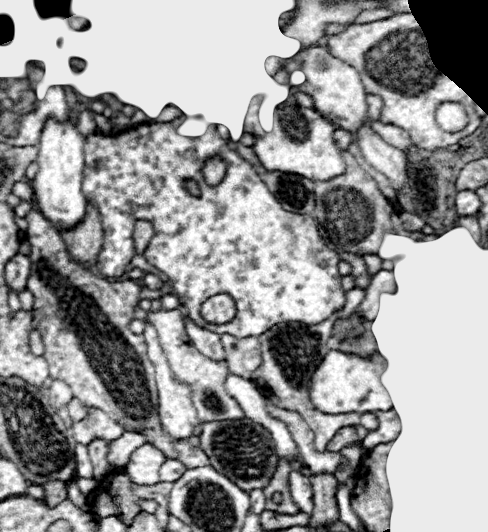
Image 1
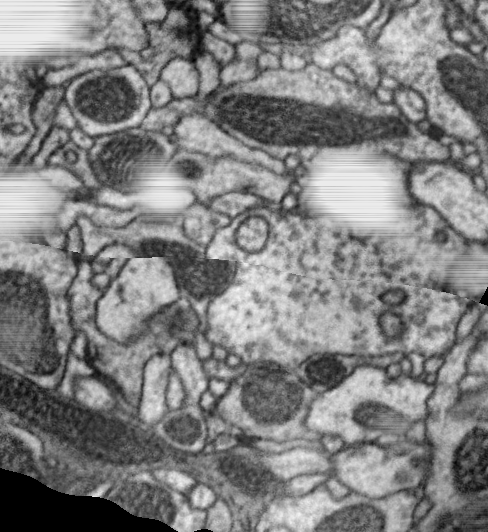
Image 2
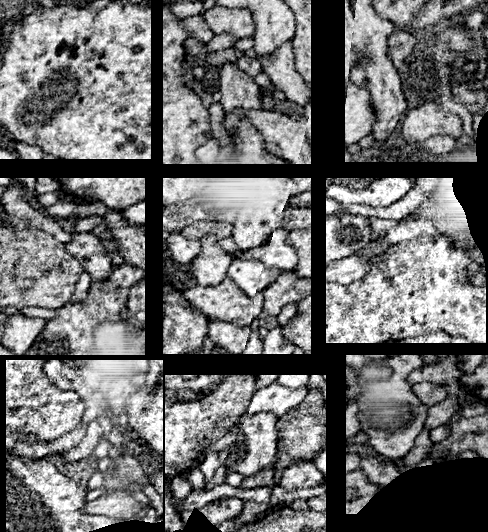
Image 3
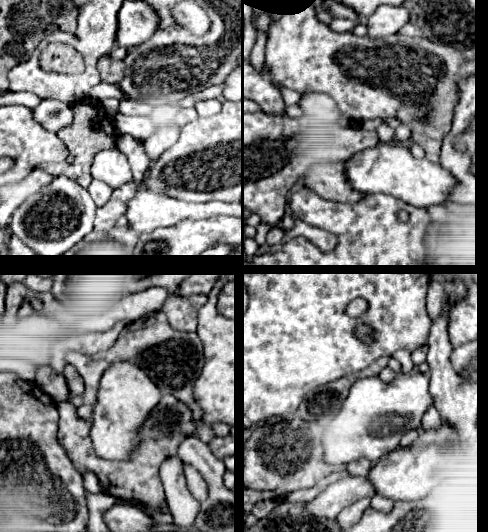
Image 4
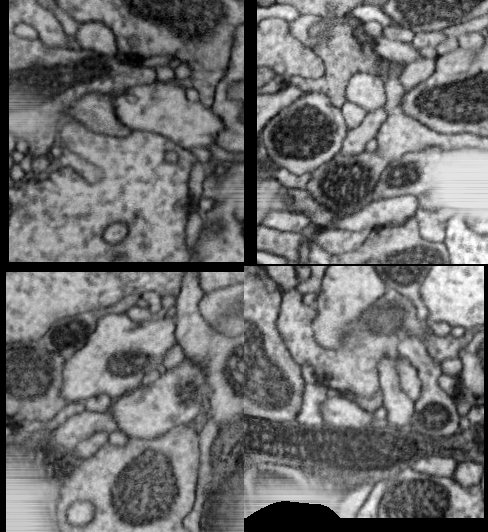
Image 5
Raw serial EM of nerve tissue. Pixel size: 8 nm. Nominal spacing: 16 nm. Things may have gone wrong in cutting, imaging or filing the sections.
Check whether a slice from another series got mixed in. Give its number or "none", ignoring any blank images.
3

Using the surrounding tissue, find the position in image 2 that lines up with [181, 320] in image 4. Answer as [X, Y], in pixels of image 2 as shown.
[196, 231]

